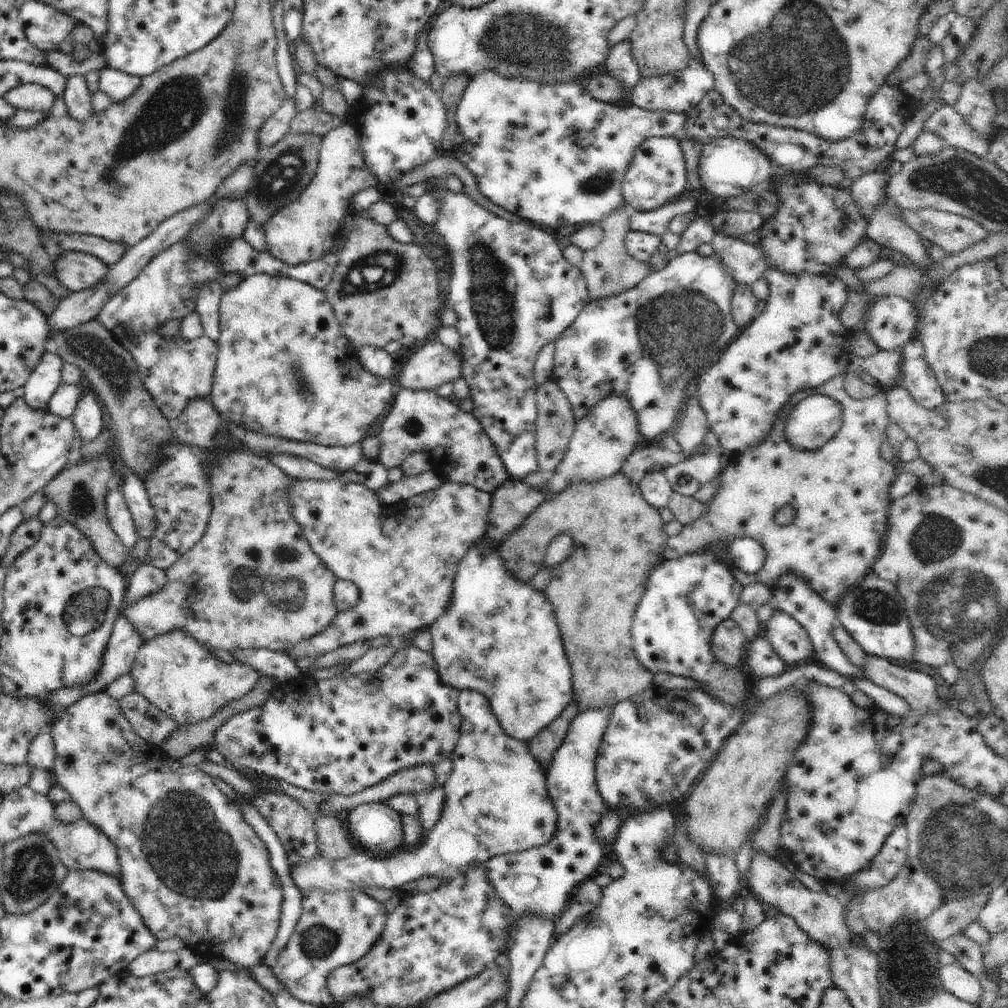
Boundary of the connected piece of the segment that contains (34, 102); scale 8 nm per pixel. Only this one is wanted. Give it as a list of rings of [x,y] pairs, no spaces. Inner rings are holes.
[[[28,83],[13,88],[2,98],[16,109],[38,111],[47,116],[54,106],[55,97],[55,94],[49,88],[38,83]]]

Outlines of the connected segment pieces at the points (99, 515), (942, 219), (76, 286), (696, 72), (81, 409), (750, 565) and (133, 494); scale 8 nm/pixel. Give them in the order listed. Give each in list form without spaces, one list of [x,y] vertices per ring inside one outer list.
[[[107,453],[97,457],[78,461],[70,468],[57,474],[44,488],[47,500],[52,500],[57,506],[57,514],[71,522],[93,544],[95,551],[113,567],[122,567],[127,560],[129,550],[120,537],[114,532],[107,519],[105,498],[108,494],[108,480],[112,476],[112,464]]]
[[[932,207],[915,211],[901,209],[900,217],[922,238],[938,245],[948,255],[958,254],[989,235],[975,220]]]
[[[63,252],[53,262],[53,274],[71,292],[96,286],[106,276],[109,266],[88,253]]]
[[[702,64],[688,65],[681,71],[664,76],[640,77],[630,94],[630,104],[647,111],[664,111],[669,113],[687,113],[713,89],[714,75]]]
[[[90,392],[81,394],[71,419],[75,426],[76,436],[80,436],[84,442],[104,430],[102,410],[96,402],[96,397]]]
[[[748,537],[734,539],[729,550],[727,548],[727,551],[734,567],[738,567],[745,573],[758,572],[765,566],[767,552],[757,540]]]
[[[134,471],[124,476],[123,495],[131,510],[139,538],[151,538],[157,525],[154,509],[149,501],[145,482]]]

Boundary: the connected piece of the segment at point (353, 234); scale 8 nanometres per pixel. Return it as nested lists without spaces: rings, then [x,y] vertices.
[[[353,213],[353,225],[342,250],[337,256],[331,281],[324,292],[328,302],[333,306],[335,317],[340,323],[341,331],[350,340],[351,349],[355,352],[366,345],[383,349],[388,342],[398,340],[404,346],[416,344],[426,336],[433,336],[440,324],[443,305],[440,299],[438,276],[434,260],[418,245],[401,243],[394,240],[387,226],[367,219],[363,213]]]

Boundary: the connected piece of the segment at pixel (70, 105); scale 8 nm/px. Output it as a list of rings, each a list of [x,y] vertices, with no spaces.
[[[85,75],[67,77],[67,83],[61,96],[72,118],[85,121],[93,114],[91,107],[93,96],[88,90]]]

